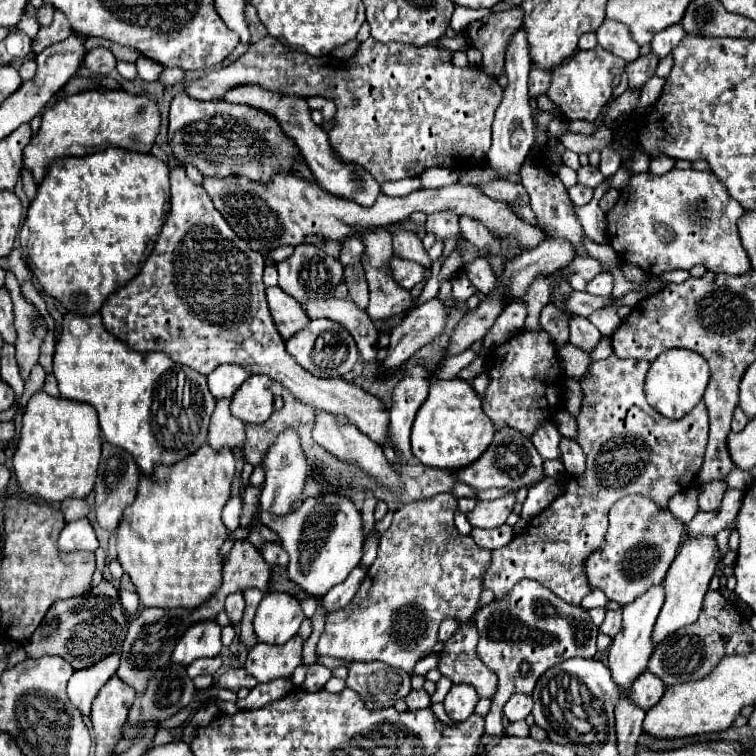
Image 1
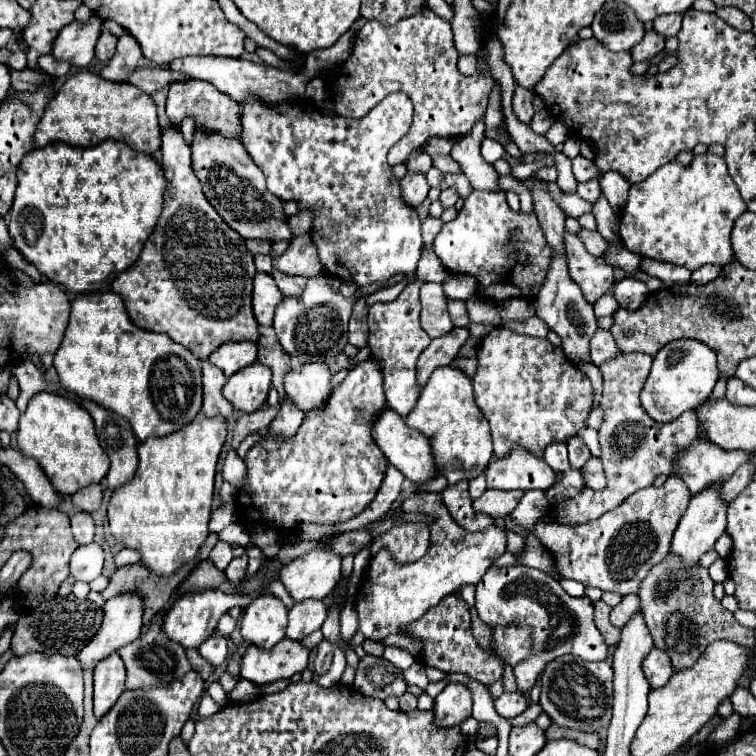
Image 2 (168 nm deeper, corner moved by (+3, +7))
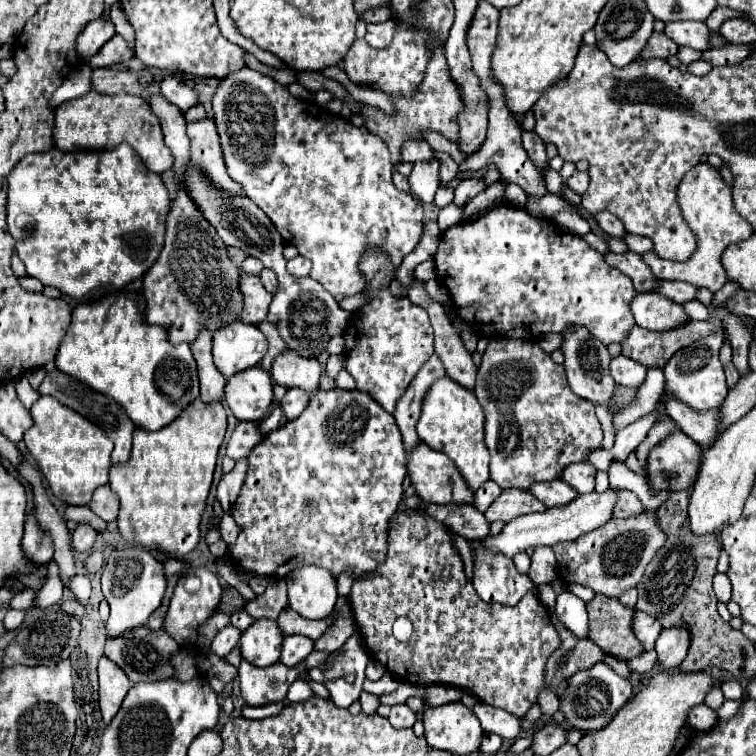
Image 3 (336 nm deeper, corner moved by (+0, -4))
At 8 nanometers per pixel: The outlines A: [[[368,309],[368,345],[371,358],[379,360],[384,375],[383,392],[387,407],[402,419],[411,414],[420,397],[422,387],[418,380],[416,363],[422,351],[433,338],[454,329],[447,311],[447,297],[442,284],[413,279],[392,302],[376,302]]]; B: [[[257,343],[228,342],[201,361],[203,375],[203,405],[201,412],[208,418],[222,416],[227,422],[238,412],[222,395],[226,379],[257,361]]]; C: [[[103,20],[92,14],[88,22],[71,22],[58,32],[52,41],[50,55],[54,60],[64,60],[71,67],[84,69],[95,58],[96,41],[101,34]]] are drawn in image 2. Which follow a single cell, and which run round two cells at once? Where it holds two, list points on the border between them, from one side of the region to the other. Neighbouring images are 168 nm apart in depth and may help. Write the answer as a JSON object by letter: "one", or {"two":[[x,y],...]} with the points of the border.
{"A":{"two":[[426,283],[418,291],[420,305],[419,323],[421,328],[431,338]]},"B":{"two":[[208,359],[217,367],[227,378]]},"C":"one"}

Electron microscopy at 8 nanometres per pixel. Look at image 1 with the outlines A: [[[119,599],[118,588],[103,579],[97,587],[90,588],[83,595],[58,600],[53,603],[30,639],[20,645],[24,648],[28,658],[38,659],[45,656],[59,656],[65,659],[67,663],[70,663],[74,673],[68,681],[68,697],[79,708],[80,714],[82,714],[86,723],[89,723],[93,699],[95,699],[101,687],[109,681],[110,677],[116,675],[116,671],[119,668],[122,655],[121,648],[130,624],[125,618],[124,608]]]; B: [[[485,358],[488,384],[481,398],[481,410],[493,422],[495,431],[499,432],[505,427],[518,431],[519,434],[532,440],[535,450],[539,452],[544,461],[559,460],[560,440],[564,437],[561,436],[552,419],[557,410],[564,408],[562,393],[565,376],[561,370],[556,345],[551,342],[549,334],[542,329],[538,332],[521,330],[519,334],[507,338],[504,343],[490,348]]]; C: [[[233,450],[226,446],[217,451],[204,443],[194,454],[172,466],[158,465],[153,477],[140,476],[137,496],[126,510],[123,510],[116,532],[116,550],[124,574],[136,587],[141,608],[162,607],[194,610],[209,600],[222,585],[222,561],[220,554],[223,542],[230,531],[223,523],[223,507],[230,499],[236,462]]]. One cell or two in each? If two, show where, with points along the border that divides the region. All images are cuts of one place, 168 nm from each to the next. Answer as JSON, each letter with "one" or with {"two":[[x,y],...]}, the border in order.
{"A":{"two":[[120,649],[103,656],[92,665],[74,670]]},"B":{"two":[[551,422],[546,420],[541,423],[531,436],[532,439]]},"C":"one"}

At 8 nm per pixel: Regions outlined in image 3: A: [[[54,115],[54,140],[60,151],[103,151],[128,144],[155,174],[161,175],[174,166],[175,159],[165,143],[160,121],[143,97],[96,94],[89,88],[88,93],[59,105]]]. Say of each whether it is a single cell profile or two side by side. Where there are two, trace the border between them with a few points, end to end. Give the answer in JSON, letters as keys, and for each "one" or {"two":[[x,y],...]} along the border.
{"A":"one"}

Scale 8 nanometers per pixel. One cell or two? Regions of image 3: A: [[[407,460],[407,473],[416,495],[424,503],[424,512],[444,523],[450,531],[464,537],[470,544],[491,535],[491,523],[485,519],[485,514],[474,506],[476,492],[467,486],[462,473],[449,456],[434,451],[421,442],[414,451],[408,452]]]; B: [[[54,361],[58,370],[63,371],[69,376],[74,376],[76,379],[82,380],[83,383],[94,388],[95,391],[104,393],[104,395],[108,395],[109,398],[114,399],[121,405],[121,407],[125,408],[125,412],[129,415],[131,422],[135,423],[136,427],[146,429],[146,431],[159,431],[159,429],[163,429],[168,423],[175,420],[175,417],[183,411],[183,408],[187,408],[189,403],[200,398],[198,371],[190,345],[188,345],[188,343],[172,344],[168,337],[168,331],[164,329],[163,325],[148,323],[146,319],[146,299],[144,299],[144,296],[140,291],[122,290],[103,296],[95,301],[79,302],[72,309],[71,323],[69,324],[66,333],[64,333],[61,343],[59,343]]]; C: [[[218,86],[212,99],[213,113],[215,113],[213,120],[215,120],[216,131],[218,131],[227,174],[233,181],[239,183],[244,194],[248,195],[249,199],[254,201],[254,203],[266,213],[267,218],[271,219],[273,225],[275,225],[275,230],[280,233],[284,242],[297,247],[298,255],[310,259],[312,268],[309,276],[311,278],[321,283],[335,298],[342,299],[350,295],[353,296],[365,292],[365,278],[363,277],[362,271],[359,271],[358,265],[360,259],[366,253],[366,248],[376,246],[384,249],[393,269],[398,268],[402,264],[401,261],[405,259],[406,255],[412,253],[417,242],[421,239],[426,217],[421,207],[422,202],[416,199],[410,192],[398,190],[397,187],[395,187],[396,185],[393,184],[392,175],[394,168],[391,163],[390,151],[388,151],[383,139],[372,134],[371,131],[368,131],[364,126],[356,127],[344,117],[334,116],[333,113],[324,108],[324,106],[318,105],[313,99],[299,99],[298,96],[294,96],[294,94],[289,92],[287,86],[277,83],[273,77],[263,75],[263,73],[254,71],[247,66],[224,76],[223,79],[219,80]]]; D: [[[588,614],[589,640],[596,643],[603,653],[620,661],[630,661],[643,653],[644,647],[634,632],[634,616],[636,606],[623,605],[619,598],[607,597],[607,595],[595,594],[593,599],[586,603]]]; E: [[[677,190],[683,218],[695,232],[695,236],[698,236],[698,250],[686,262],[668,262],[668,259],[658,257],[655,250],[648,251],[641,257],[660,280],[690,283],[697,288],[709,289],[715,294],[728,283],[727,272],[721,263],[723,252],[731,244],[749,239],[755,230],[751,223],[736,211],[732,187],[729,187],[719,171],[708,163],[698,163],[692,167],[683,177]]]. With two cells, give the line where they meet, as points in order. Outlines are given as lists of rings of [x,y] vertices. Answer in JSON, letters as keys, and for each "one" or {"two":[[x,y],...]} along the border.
{"A":{"two":[[424,504],[466,503],[473,505]]},"B":"one","C":"one","D":"one","E":"one"}

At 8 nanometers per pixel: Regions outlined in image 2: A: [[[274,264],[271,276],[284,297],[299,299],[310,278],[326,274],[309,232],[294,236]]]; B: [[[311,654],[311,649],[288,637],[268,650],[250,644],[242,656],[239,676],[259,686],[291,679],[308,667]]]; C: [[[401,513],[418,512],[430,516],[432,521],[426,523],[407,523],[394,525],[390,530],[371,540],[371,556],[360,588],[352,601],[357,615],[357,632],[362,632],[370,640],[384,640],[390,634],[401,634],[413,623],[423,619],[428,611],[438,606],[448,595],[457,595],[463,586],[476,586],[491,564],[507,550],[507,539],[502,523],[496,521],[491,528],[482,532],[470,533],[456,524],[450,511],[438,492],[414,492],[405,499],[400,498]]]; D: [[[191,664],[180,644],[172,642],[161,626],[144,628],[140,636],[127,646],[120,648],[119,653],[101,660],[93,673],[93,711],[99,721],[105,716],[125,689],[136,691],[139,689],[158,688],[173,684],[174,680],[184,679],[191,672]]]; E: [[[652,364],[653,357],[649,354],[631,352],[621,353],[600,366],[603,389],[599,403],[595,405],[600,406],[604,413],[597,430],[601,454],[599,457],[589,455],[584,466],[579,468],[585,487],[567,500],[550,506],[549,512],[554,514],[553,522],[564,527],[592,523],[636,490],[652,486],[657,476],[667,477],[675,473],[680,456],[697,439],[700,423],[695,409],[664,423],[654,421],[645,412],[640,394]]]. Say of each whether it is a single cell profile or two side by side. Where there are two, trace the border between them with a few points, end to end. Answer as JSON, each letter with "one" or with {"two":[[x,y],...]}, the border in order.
{"A":{"two":[[275,266],[284,274],[302,275],[309,278]]},"B":"one","C":{"two":[[427,524],[428,544],[417,559],[400,560],[382,545],[373,556],[370,556]]},"D":{"two":[[119,653],[118,655],[125,669],[126,679],[124,685],[126,688]]},"E":{"two":[[599,457],[598,459],[603,467],[606,482],[600,489],[585,487]]}}

